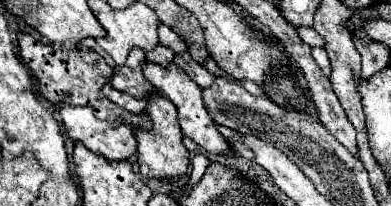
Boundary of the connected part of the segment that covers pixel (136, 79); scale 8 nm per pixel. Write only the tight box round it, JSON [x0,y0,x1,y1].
[110,47,154,99]

